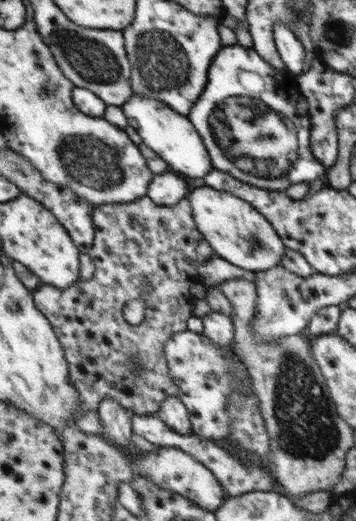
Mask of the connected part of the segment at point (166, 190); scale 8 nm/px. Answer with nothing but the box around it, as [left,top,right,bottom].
[147,173,189,206]

